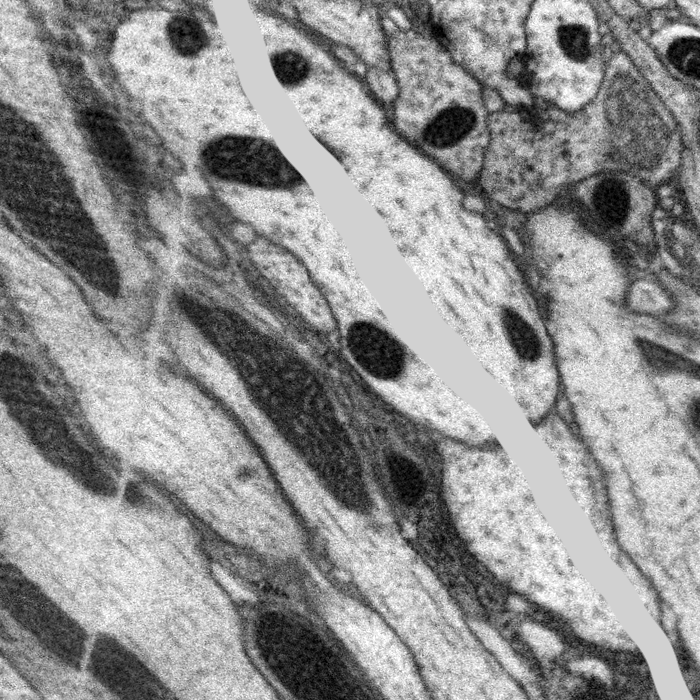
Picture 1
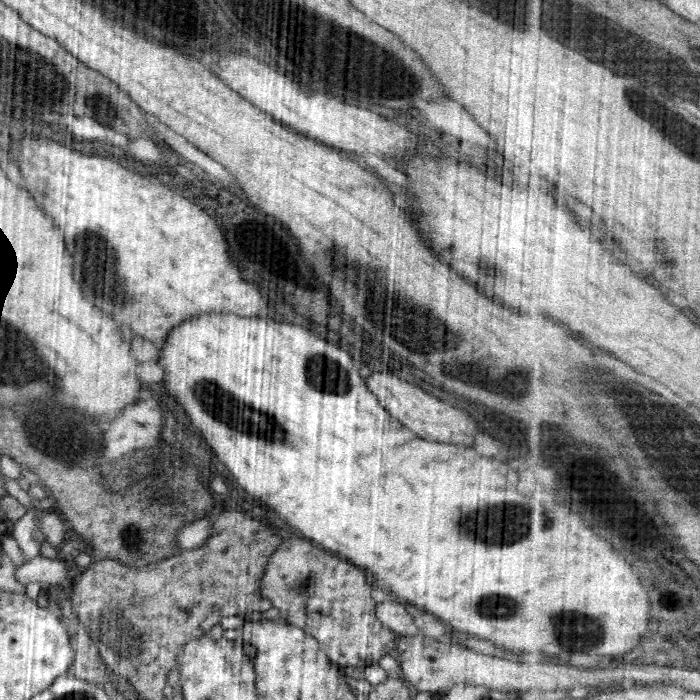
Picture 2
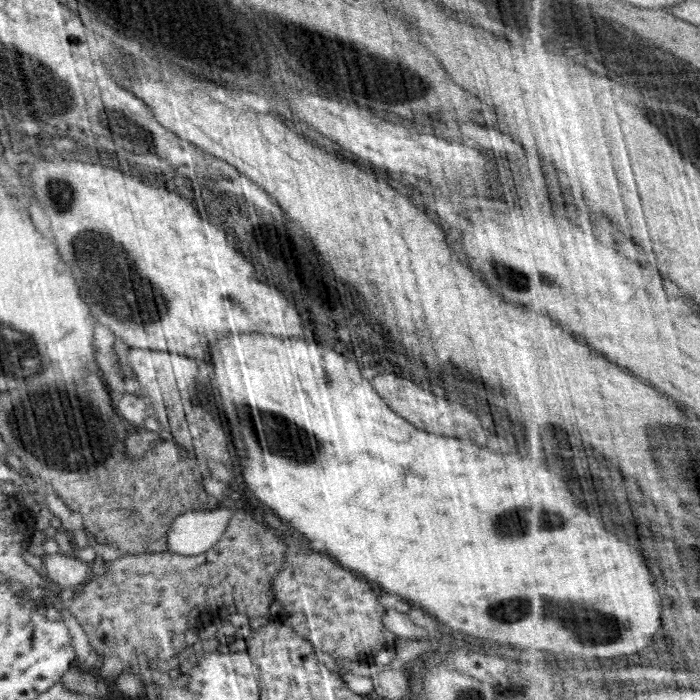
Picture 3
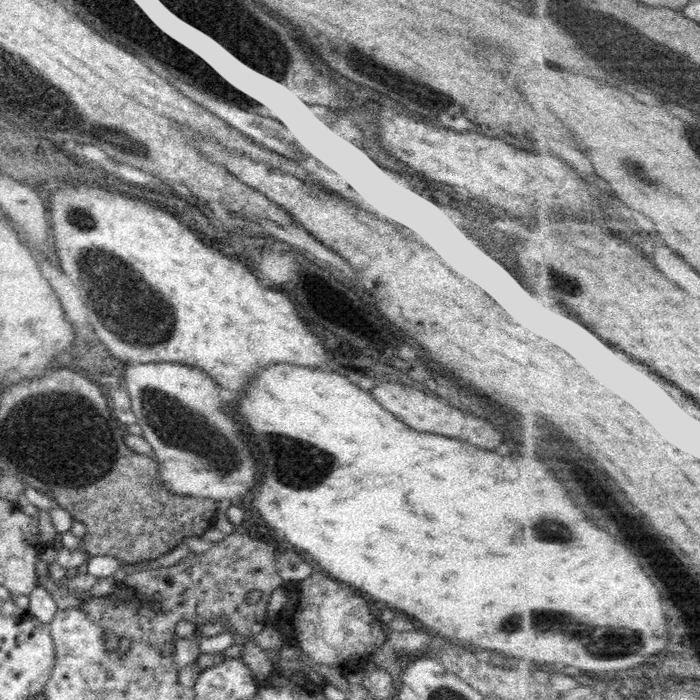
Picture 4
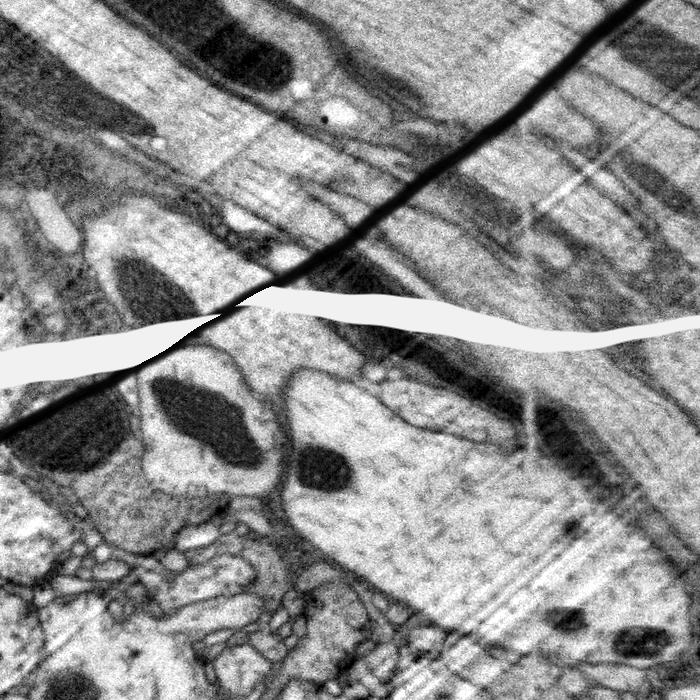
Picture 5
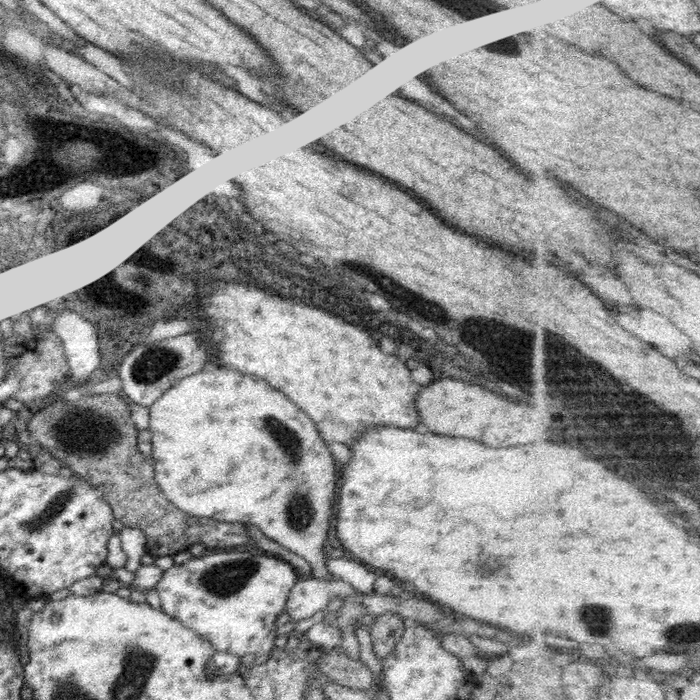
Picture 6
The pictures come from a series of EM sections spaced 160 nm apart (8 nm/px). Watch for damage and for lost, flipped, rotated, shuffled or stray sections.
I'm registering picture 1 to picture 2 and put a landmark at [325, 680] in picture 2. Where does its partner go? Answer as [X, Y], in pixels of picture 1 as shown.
[455, 27]

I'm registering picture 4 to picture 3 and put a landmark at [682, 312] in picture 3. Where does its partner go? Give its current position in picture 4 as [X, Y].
[690, 301]

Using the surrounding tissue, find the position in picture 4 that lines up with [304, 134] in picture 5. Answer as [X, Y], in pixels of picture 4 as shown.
[288, 146]

